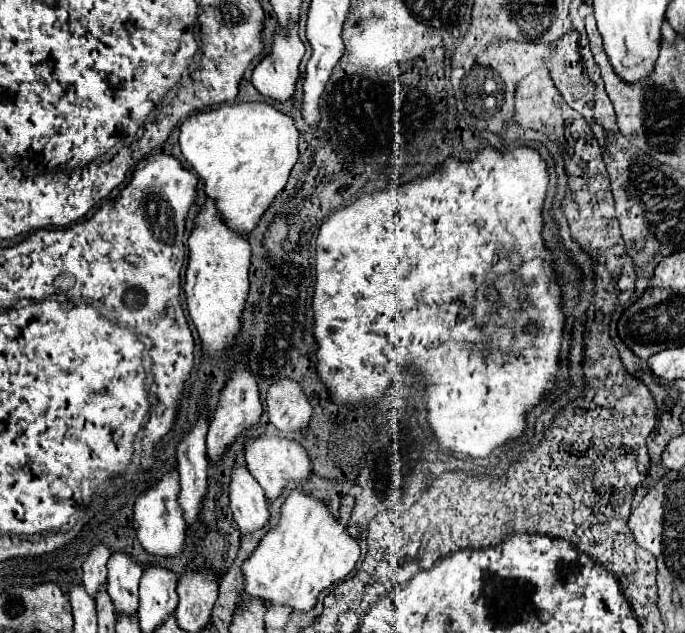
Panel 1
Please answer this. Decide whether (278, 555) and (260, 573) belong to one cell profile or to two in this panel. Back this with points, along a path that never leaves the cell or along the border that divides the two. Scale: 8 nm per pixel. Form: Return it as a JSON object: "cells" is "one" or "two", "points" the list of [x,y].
{"cells":"one","points":[[262,565]]}

